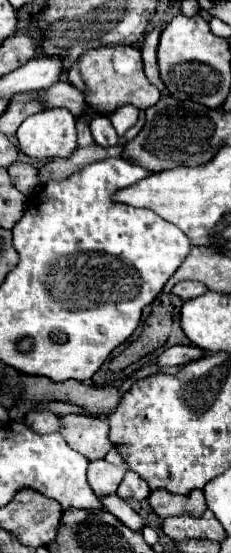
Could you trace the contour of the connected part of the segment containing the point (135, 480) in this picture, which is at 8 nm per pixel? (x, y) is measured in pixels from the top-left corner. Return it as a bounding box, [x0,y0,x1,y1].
[117,472,149,500]

